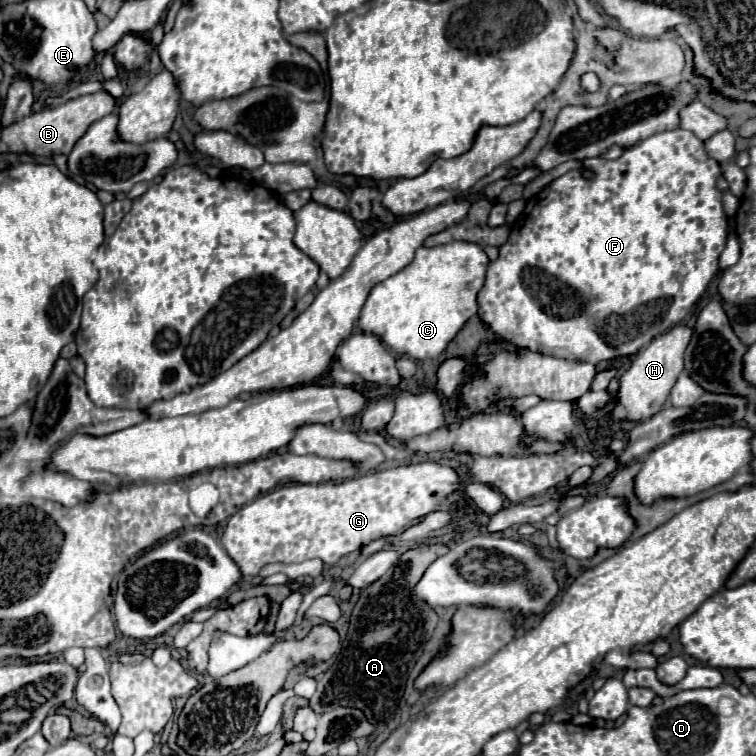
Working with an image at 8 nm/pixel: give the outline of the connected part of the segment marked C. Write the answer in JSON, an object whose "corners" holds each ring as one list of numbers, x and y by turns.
{"corners":[[452,241,438,247,420,247,410,265,406,265,402,271,388,277,386,281,378,283,370,291,366,305,360,313,358,327,366,333,374,333,384,341,384,345,388,345,400,355,406,353,412,359,436,359,448,347,454,335,462,329,462,325,472,315,478,313,476,293,484,285,486,267,488,267,488,257,476,243]]}

